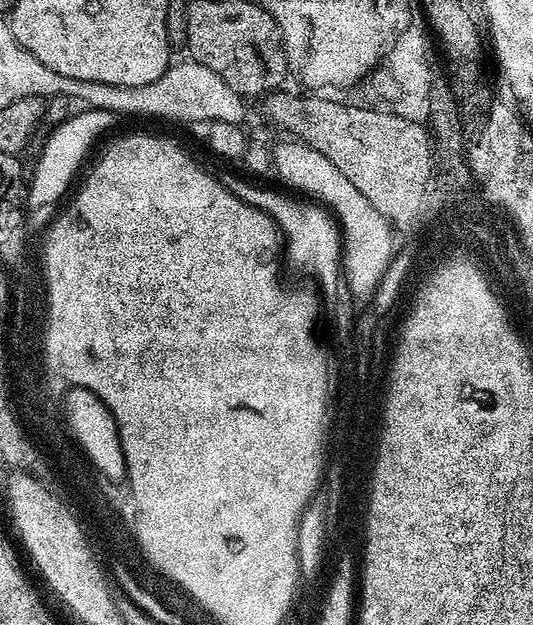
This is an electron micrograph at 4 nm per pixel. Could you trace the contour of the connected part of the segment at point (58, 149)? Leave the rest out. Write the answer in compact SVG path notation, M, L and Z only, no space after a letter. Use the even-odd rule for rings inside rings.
M84 108L60 123L48 136L34 168L30 174L25 200L25 231L41 235L51 223L56 208L53 205L67 192L88 150L96 138L118 122L117 113Z

